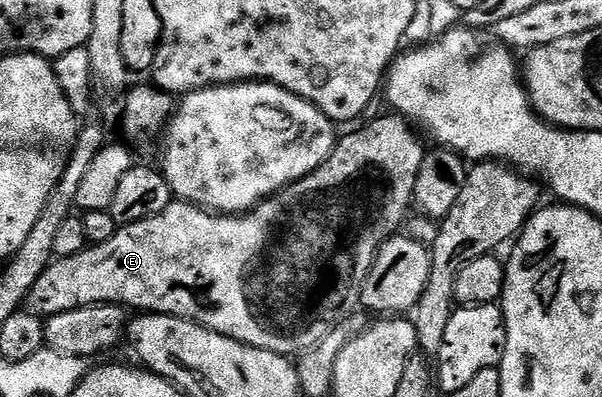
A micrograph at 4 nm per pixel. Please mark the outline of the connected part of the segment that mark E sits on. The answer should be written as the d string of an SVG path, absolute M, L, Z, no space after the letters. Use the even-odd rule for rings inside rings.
M387 115L370 121L365 128L360 128L357 132L350 133L349 136L341 135L337 139L336 148L330 154L330 158L326 158L326 162L322 162L318 170L314 170L298 182L289 184L281 192L275 192L270 199L262 201L251 212L217 214L209 212L206 208L200 208L196 204L189 204L186 200L173 199L172 204L166 206L166 210L162 210L162 214L154 214L150 218L142 218L133 224L117 227L114 238L110 238L110 242L84 248L73 256L53 259L42 274L42 278L38 278L34 286L30 286L30 294L26 301L27 312L47 318L66 314L66 310L85 308L91 304L118 304L125 309L139 310L144 314L192 320L196 324L201 324L203 328L209 328L218 334L234 338L238 342L250 345L251 348L270 350L278 353L279 356L292 358L297 354L307 352L310 348L315 348L321 340L326 339L332 333L335 325L345 323L349 319L348 315L360 308L360 291L366 282L366 274L370 274L370 266L374 266L374 258L378 250L390 237L401 231L400 223L403 222L408 207L411 209L414 204L412 199L414 182L418 178L418 170L424 161L426 144L423 139L416 140L417 133L399 115Z

